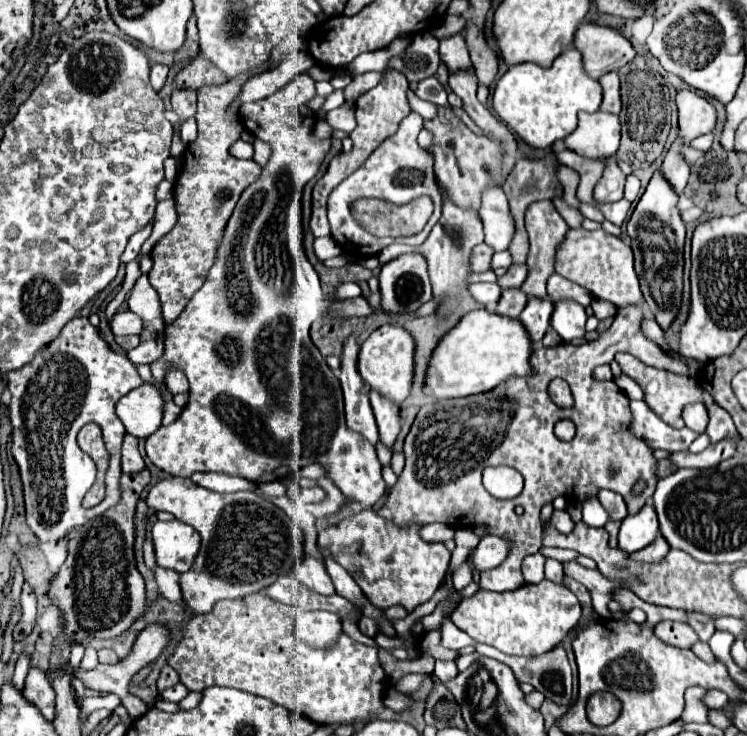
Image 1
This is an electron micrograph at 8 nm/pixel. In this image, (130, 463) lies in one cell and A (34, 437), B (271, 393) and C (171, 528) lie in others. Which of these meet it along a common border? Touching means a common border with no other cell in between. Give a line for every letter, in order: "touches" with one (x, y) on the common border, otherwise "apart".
A: touches (121, 453)
B: touches (132, 435)
C: apart

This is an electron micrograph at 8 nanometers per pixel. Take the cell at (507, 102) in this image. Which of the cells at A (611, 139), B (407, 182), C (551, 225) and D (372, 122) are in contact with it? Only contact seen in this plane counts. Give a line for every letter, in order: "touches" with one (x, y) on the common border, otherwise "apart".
A: touches (577, 120)
B: apart
C: apart
D: apart

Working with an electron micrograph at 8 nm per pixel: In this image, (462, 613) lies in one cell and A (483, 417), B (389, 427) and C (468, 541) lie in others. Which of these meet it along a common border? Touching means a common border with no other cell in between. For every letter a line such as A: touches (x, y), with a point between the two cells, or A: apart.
A: touches (500, 591)
B: apart
C: apart

